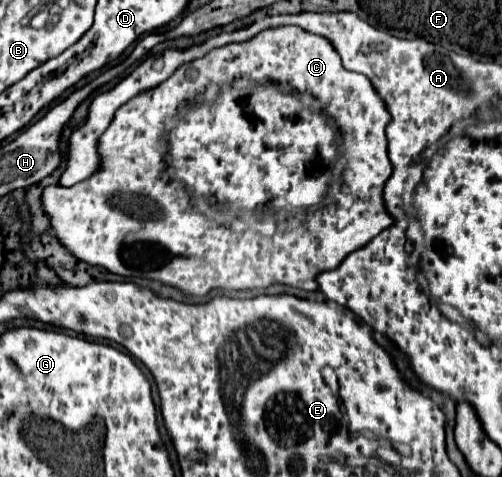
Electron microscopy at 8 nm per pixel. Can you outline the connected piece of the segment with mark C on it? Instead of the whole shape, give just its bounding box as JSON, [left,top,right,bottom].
[42,25,394,301]

